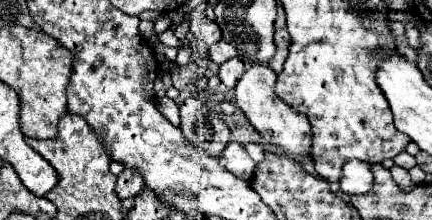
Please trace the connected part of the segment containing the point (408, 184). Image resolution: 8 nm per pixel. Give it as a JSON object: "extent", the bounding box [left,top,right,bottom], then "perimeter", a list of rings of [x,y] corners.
{"extent":[391,165,415,191],"perimeter":[[[393,165],[393,167],[391,167],[391,175],[393,175],[393,181],[395,181],[395,185],[397,185],[399,189],[403,189],[403,191],[411,191],[411,189],[415,187],[415,183],[413,183],[411,177],[409,177],[409,171],[403,169],[403,167]]]}

